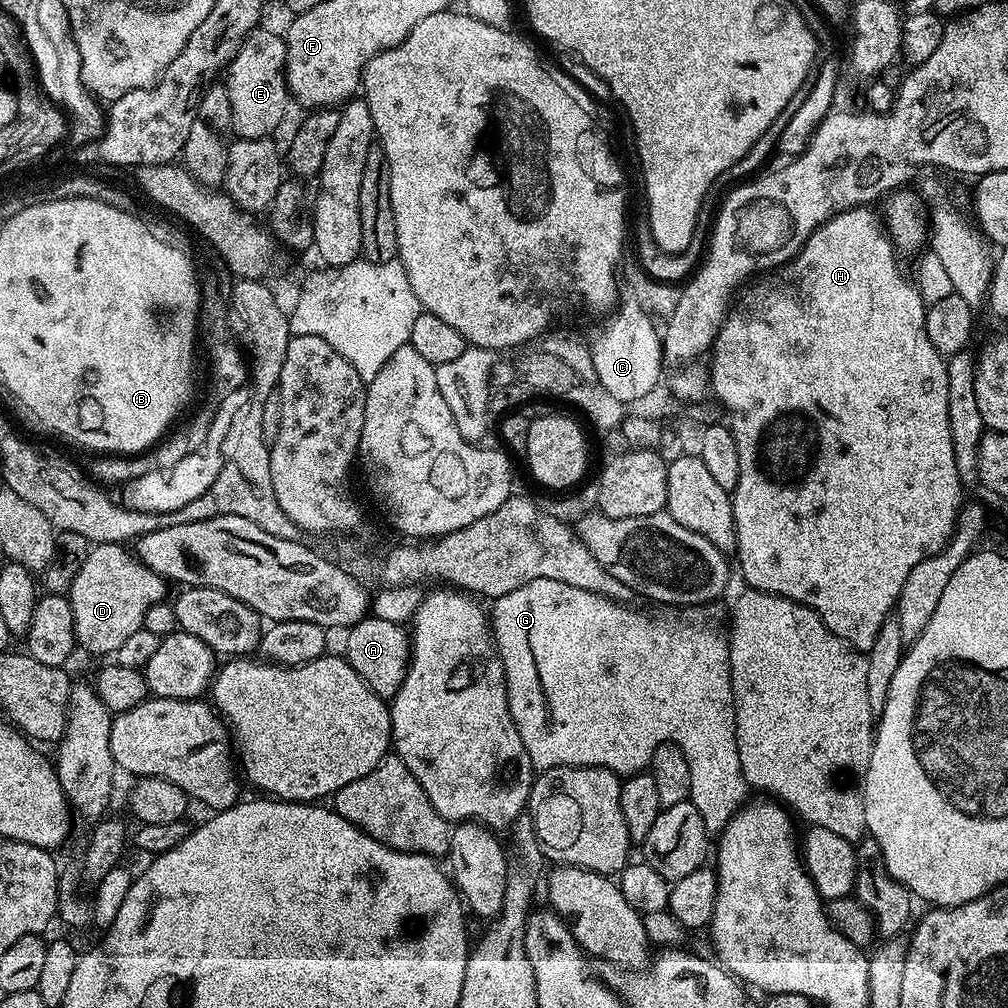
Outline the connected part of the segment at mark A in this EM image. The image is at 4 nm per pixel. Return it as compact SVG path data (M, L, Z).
M367 615L357 624L347 629L342 655L349 666L386 702L398 694L402 682L408 673L408 664L412 660L412 641L410 632L403 624L395 624L374 615Z

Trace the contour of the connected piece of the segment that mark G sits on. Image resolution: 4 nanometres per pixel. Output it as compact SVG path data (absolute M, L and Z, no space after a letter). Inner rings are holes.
M538 578L534 582L526 582L526 586L518 586L518 590L510 590L510 594L502 594L502 598L491 601L490 623L492 639L502 658L504 677L506 678L506 694L510 714L514 718L514 726L522 738L522 746L526 746L533 769L546 768L605 768L615 772L621 778L635 776L645 771L652 759L652 752L660 744L676 744L686 754L686 762L690 766L690 799L692 805L702 814L702 822L709 834L719 834L730 822L730 818L745 803L744 795L750 792L742 774L742 762L738 758L738 738L736 737L736 703L732 693L732 671L730 670L730 654L727 639L716 633L712 625L712 608L708 606L692 606L687 609L684 620L676 616L647 616L644 612L635 612L635 607L618 604L607 600L604 596L594 594L590 590L578 590L578 586L566 586L566 582L554 582L550 578Z

